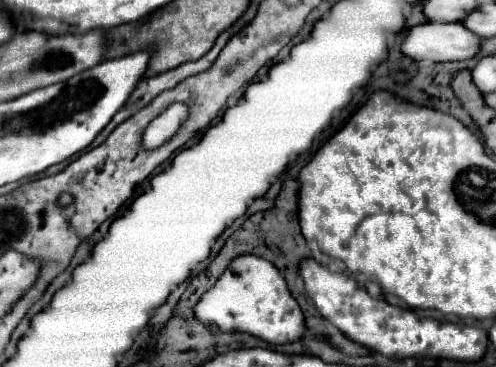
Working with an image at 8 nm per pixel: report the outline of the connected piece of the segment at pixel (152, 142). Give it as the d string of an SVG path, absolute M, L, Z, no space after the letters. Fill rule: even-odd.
M172 103L168 105L158 117L154 117L142 133L142 147L144 151L154 151L166 145L184 125L188 119L188 105L186 103Z

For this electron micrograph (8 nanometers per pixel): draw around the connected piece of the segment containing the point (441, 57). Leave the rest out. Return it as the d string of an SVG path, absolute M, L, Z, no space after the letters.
M422 23L404 31L400 51L414 61L460 61L478 53L480 37L472 35L460 23Z

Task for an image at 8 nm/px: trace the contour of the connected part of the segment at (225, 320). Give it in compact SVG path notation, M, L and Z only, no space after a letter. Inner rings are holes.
M256 255L234 257L216 285L200 299L194 313L206 325L216 323L222 331L244 331L268 343L296 341L306 333L302 311L290 295L284 277L270 261Z

